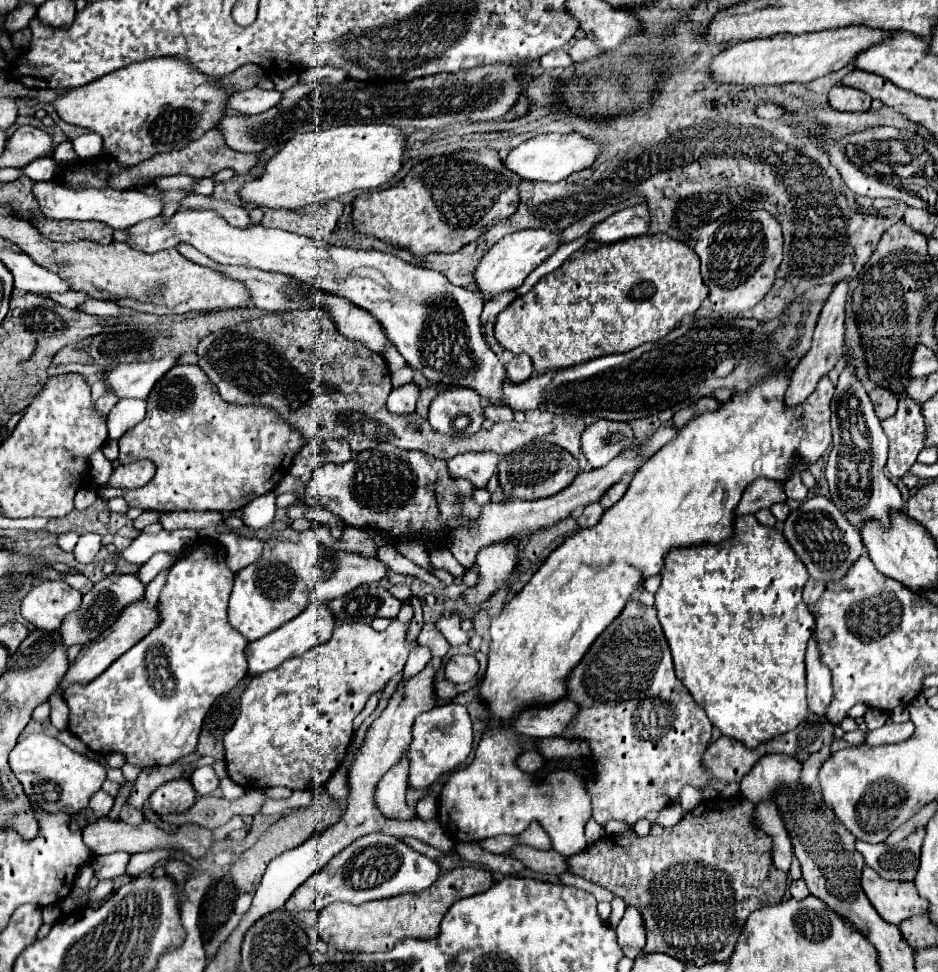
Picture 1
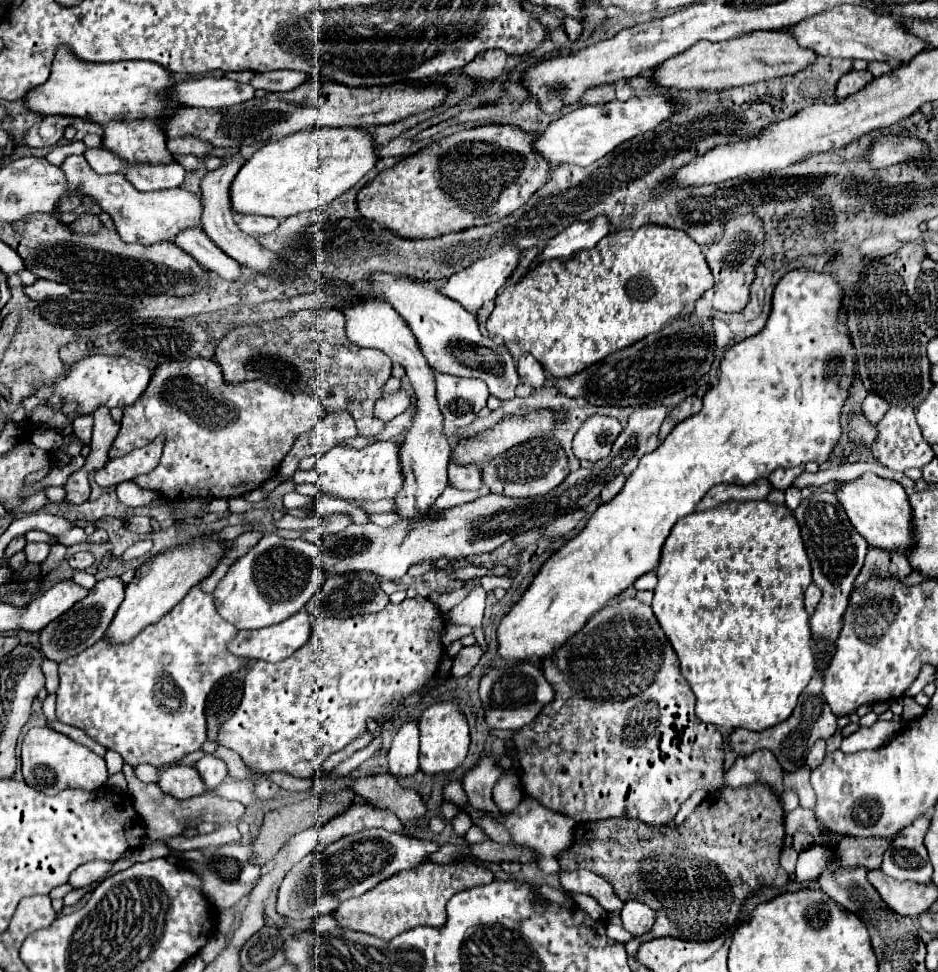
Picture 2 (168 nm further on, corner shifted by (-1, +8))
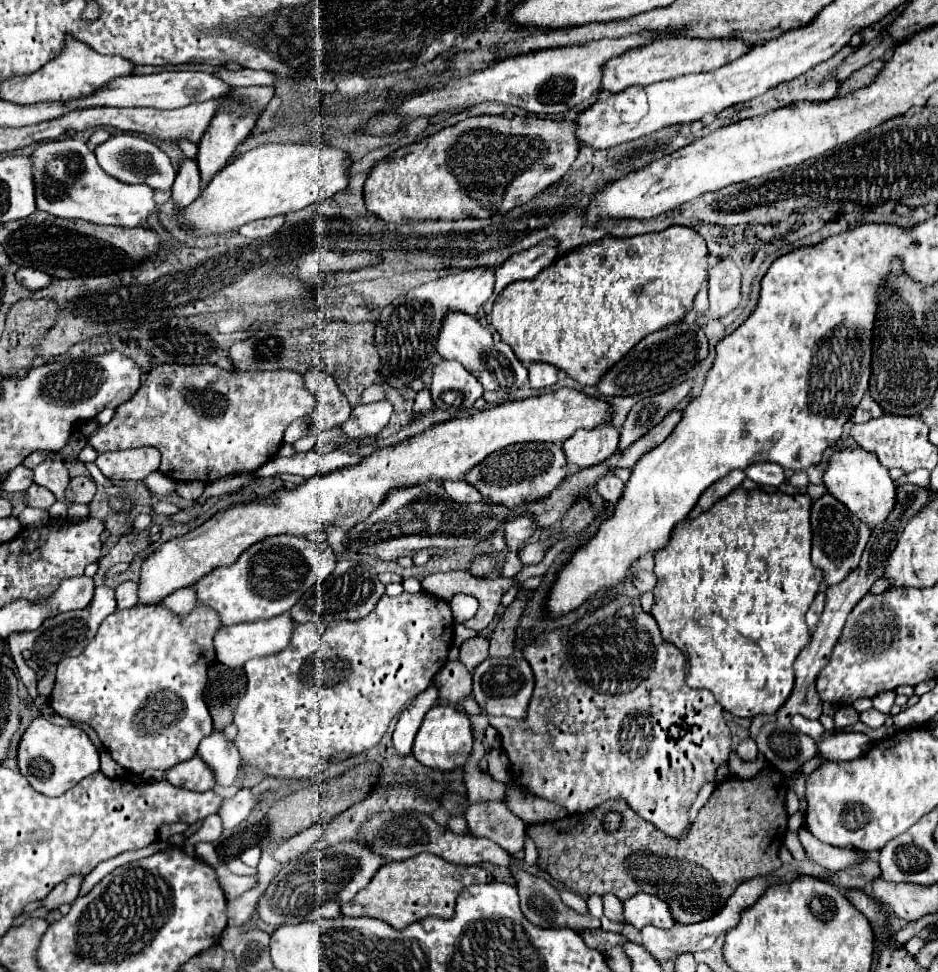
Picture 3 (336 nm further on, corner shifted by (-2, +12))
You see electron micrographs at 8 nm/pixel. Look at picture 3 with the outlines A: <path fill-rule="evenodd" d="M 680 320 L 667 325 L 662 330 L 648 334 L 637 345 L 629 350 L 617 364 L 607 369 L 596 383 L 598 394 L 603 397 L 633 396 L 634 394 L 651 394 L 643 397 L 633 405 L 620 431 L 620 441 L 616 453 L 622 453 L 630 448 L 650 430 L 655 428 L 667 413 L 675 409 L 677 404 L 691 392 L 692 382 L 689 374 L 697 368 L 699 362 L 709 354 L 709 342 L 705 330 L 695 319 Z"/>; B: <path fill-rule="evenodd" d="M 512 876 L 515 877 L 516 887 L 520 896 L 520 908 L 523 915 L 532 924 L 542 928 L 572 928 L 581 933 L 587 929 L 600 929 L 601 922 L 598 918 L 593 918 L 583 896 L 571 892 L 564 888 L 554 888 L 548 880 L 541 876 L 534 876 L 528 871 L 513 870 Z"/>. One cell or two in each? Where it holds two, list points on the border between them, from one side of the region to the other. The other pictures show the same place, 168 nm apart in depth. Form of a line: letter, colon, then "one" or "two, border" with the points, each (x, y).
A: two, border (688, 380), (684, 379), (664, 391), (654, 393)
B: two, border (557, 889), (558, 896), (565, 904), (580, 913), (588, 913)

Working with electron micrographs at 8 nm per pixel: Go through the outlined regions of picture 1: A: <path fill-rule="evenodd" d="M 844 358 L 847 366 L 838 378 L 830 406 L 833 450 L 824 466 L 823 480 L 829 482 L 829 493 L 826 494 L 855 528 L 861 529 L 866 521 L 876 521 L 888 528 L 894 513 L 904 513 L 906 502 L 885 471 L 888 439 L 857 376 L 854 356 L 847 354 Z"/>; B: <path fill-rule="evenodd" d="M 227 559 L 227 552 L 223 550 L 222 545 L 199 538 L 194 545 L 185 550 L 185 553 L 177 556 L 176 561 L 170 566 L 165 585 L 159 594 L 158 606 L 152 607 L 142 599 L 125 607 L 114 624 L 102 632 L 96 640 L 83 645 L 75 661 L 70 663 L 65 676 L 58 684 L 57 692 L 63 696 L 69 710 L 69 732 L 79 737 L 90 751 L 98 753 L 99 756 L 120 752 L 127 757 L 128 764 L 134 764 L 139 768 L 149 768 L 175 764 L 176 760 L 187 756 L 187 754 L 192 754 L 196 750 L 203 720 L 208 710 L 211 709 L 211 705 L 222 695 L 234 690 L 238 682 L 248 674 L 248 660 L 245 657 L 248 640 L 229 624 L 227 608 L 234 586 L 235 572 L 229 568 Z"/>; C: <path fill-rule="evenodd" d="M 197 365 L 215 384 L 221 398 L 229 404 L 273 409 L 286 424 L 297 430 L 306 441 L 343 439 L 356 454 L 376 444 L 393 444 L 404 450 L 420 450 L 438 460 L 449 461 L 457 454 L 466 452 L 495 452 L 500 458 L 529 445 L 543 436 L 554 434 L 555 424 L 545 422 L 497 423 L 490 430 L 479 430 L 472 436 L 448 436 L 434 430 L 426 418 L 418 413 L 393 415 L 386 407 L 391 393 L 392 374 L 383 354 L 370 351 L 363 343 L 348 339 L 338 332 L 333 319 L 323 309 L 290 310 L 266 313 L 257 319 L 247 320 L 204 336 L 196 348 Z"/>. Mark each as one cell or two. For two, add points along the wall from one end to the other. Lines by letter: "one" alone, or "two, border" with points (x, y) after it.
A: one
B: two, border (156, 606), (158, 621), (154, 627), (91, 681), (87, 683), (73, 682), (61, 694)
C: one

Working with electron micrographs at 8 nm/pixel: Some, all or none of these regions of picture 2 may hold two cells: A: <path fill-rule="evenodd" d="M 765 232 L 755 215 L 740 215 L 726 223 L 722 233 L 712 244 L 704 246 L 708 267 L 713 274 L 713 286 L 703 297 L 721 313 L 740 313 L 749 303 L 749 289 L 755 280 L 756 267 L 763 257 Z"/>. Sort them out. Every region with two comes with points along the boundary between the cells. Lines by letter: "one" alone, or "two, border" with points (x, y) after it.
A: one

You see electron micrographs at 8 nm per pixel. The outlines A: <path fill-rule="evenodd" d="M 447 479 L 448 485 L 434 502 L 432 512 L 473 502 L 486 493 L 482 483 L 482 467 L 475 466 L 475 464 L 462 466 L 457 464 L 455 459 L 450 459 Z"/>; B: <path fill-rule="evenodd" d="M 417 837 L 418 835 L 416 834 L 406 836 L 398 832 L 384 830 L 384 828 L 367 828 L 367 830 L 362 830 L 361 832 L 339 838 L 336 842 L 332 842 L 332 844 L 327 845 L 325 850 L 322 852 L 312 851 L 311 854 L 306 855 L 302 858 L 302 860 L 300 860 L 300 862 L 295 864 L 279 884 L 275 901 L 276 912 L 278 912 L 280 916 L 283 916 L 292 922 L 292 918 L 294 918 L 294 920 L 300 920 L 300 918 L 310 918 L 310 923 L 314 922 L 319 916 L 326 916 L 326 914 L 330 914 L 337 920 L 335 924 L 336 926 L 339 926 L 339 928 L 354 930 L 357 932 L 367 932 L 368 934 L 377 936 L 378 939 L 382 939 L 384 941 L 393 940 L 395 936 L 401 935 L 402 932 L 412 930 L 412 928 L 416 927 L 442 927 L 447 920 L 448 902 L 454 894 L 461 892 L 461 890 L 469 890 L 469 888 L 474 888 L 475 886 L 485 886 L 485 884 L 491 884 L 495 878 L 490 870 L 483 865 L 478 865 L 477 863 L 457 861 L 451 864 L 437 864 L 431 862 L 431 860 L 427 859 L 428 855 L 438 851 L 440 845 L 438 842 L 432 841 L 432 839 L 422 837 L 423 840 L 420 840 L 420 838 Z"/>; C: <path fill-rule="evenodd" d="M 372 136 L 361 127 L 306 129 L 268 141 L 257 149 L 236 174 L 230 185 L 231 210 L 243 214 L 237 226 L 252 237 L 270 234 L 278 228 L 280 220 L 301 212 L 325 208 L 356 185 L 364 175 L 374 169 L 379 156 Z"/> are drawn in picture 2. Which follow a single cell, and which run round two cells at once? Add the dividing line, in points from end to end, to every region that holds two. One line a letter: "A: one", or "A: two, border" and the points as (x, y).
A: two, border (448, 485), (466, 490), (483, 489)
B: two, border (426, 859), (415, 867), (398, 871), (383, 879), (361, 895), (345, 899), (333, 914)
C: two, border (243, 215), (266, 215), (276, 217), (279, 220)

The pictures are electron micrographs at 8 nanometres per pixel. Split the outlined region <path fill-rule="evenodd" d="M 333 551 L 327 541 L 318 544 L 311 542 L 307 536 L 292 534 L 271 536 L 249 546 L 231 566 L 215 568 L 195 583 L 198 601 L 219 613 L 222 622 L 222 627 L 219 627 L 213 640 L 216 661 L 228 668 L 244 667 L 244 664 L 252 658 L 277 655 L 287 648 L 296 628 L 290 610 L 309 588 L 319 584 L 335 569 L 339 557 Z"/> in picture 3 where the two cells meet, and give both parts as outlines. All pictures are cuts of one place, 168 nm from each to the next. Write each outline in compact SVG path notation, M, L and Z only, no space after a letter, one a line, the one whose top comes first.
M280 534L264 538L261 542L249 546L231 566L215 568L195 583L197 599L219 613L222 626L269 620L281 614L290 613L291 608L309 588L319 584L335 569L339 557L333 551L327 541L318 544L311 542L307 536Z
M290 613L281 614L281 616L269 620L219 627L213 640L216 661L228 666L228 668L236 668L244 667L244 664L252 658L280 654L291 643L295 628L296 623L291 618Z

